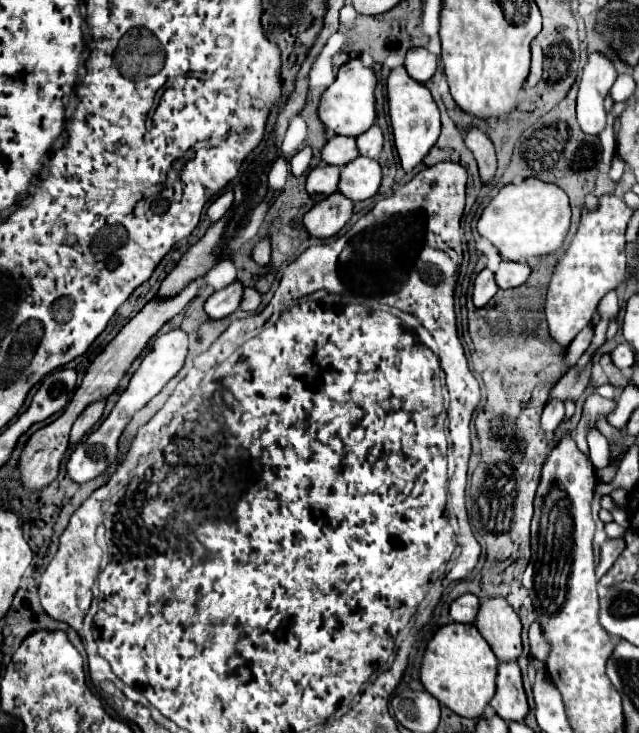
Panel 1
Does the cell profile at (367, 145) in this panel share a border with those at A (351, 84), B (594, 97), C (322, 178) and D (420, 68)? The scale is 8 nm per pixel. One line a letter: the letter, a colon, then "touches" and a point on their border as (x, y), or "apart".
A: touches (365, 131)
B: apart
C: apart
D: apart

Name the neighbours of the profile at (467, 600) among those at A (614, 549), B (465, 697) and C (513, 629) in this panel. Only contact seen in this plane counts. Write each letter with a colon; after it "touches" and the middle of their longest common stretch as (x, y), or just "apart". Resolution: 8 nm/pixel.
A: apart
B: touches (463, 622)
C: touches (477, 611)

